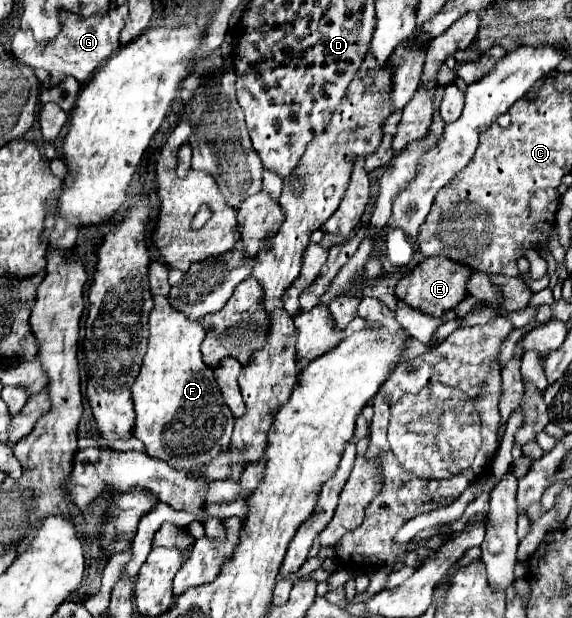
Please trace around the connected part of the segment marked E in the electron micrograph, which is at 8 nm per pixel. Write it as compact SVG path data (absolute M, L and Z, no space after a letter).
M440 254L434 258L422 260L408 276L404 276L396 284L396 296L404 304L410 304L412 308L418 308L418 310L432 314L432 316L440 316L442 312L456 308L464 298L470 296L468 288L466 288L470 276L472 276L472 270L468 266Z

